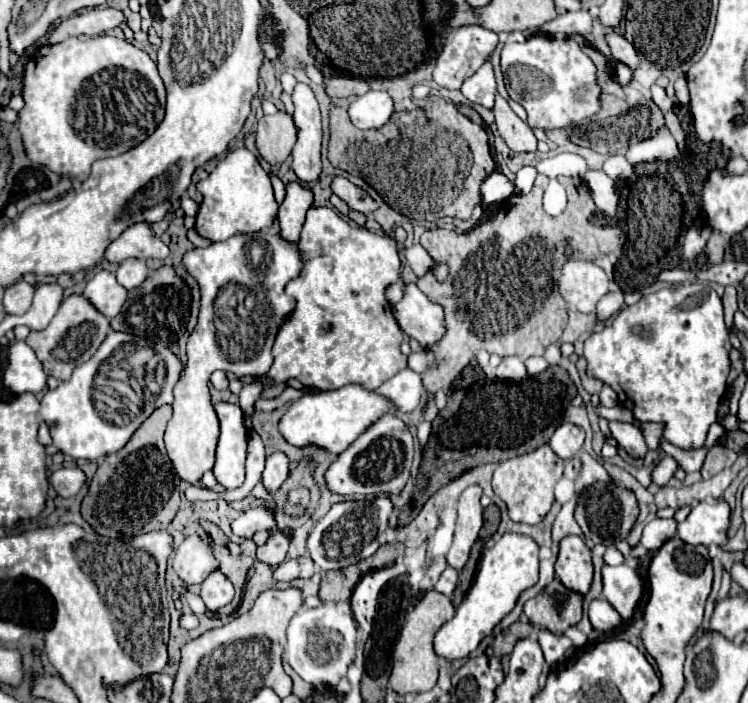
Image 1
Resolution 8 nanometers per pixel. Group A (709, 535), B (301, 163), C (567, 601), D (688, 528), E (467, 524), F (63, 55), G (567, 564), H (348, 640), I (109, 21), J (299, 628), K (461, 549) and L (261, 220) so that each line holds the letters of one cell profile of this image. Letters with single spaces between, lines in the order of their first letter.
A D
B
C
E K
F
G
H J
I
L

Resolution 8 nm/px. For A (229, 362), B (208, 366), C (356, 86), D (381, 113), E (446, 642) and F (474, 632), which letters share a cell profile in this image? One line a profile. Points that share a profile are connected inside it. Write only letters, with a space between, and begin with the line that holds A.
A B
C
D
E F

